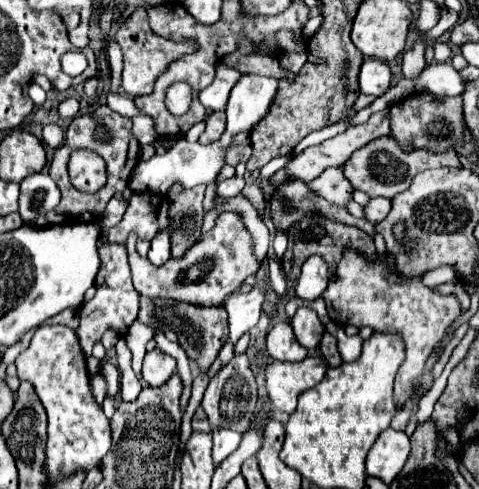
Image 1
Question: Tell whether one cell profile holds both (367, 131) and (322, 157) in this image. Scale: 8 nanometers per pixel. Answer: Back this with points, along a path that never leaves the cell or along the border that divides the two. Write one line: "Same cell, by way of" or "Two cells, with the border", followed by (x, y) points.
Same cell, by way of (328, 161)

